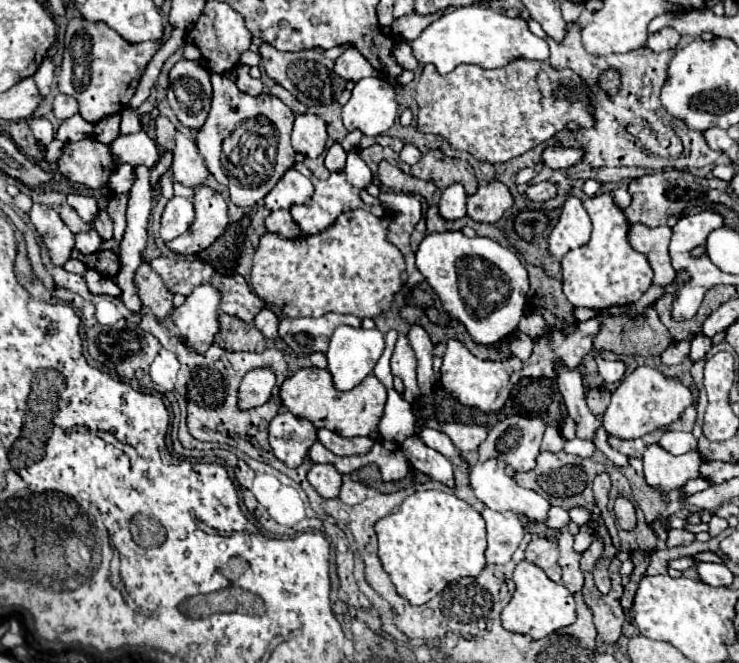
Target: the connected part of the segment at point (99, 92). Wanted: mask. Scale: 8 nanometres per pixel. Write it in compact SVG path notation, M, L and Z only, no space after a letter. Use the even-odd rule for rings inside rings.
M72 19L66 27L64 37L64 57L62 67L58 73L58 89L66 95L78 99L80 115L90 121L98 123L100 119L122 113L146 69L148 61L160 49L160 43L146 41L146 43L128 43L122 39L114 29L104 23L92 23L86 19Z

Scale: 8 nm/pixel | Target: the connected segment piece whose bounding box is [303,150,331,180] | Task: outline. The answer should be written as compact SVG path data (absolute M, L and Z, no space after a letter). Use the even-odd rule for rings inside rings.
M327 150L324 151L322 155L317 157L315 160L310 158L305 158L303 161L304 165L311 171L311 173L320 180L326 180L330 176L330 171L324 166L324 158L325 153Z

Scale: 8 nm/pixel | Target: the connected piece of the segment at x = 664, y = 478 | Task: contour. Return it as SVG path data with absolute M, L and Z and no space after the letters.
M650 445L642 457L642 463L646 483L660 493L668 493L686 485L686 481L700 477L702 457L698 451L688 451L676 457L658 445Z

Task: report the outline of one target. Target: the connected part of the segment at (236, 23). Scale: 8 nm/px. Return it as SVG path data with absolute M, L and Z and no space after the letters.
M206 1L206 7L200 15L200 19L194 23L194 27L190 29L188 37L186 37L186 59L194 59L200 61L202 65L206 65L210 71L216 73L226 73L236 69L242 51L246 51L252 43L252 35L246 29L242 15L238 11L234 11L230 5L220 3L220 1Z

